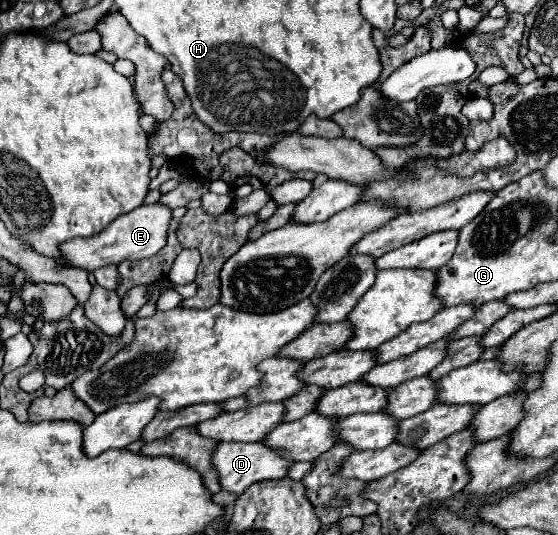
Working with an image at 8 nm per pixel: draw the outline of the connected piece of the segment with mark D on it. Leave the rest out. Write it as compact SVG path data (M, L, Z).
M218 443L212 453L212 465L218 473L218 481L224 491L240 495L246 487L266 481L266 479L282 479L292 465L292 461L282 459L274 449L266 447L264 443Z

